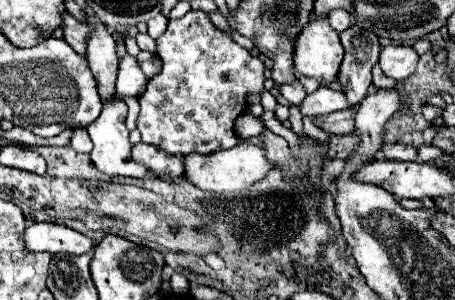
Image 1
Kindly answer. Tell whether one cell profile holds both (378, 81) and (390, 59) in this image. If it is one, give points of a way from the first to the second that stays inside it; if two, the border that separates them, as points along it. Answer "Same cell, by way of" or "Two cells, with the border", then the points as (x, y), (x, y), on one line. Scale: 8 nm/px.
Two cells, with the border (378, 63), (380, 64), (380, 67), (383, 69), (383, 72), (387, 76), (394, 78), (398, 83)

